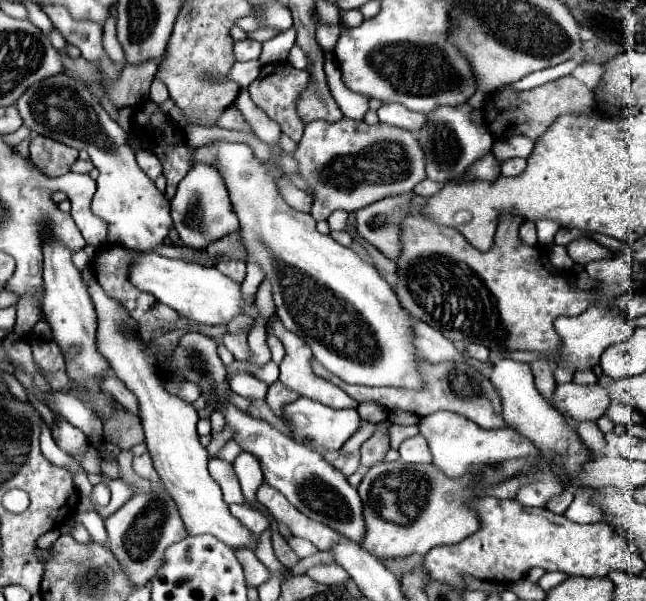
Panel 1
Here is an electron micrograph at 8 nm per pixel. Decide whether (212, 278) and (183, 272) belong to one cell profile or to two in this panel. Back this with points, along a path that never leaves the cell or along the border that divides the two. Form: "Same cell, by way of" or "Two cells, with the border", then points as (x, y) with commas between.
Same cell, by way of (197, 278)

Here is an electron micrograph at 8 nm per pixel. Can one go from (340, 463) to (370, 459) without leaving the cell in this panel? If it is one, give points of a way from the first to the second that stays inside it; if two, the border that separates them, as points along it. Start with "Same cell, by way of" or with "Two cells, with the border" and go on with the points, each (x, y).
Two cells, with the border (360, 464), (360, 447), (364, 441), (367, 441), (376, 433), (380, 424)

